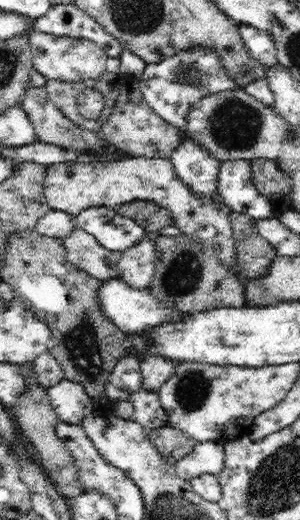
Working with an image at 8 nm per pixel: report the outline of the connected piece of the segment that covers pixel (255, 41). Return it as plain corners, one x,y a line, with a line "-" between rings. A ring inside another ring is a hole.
241,24
239,31
252,59
260,61
266,67
279,63
276,43
270,33
247,24

